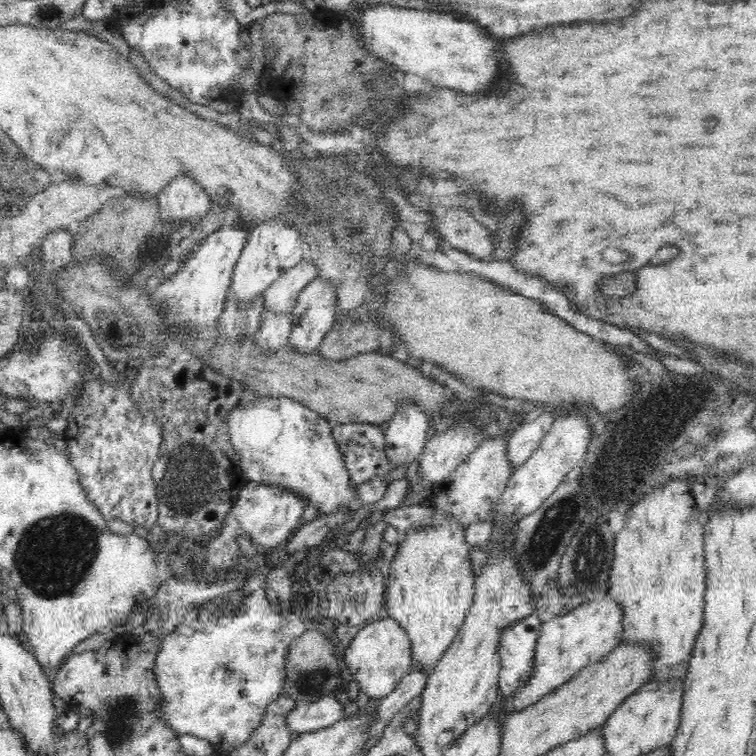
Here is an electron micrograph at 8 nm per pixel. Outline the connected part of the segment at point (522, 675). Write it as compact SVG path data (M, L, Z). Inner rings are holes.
M534 614L510 628L503 637L499 690L506 698L512 700L534 678L537 645L543 632L542 624L543 622Z

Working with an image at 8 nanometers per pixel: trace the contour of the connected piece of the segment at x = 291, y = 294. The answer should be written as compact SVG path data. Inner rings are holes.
M316 261L300 262L265 290L266 309L276 311L294 310L302 290L319 277L320 264Z

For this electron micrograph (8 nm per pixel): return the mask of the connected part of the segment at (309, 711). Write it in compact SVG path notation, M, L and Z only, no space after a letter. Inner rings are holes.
M326 695L311 703L299 701L297 710L289 717L292 732L298 734L332 726L346 714L346 702L335 695Z

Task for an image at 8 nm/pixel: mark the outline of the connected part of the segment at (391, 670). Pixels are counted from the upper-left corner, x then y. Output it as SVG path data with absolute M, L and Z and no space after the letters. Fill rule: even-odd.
M387 615L372 620L355 636L348 648L346 664L350 664L353 678L358 680L360 690L369 698L377 699L390 694L412 668L415 645L402 621Z

